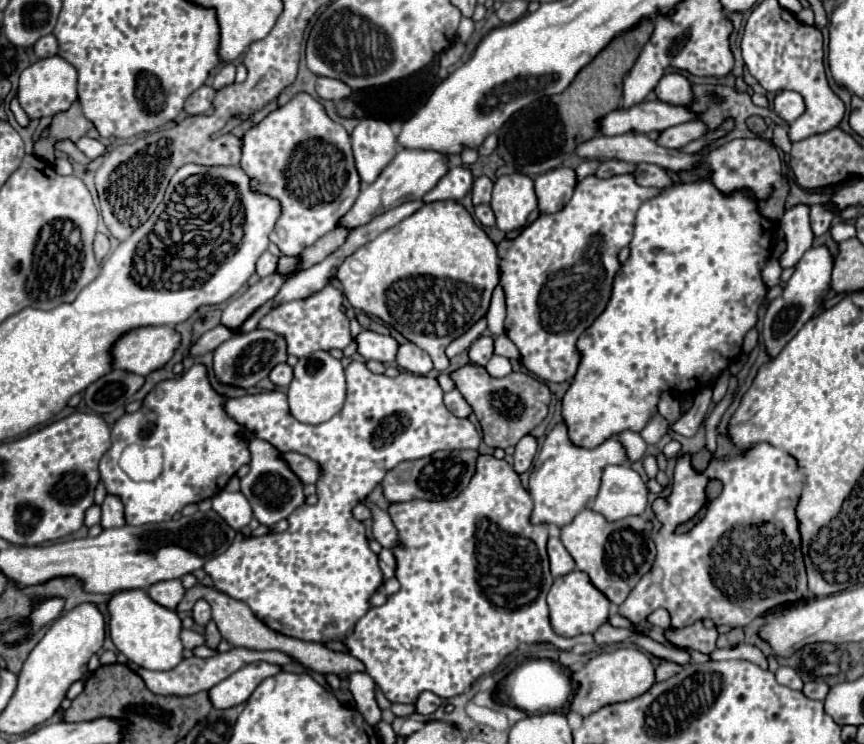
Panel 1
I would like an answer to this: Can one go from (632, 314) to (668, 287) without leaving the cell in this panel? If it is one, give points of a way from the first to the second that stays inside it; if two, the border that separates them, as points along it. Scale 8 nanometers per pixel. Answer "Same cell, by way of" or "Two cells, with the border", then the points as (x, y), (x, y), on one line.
Same cell, by way of (653, 304)

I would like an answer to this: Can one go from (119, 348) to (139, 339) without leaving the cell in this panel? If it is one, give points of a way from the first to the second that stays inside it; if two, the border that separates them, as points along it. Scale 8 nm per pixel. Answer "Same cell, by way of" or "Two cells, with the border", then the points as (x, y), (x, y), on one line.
Same cell, by way of (128, 340)

